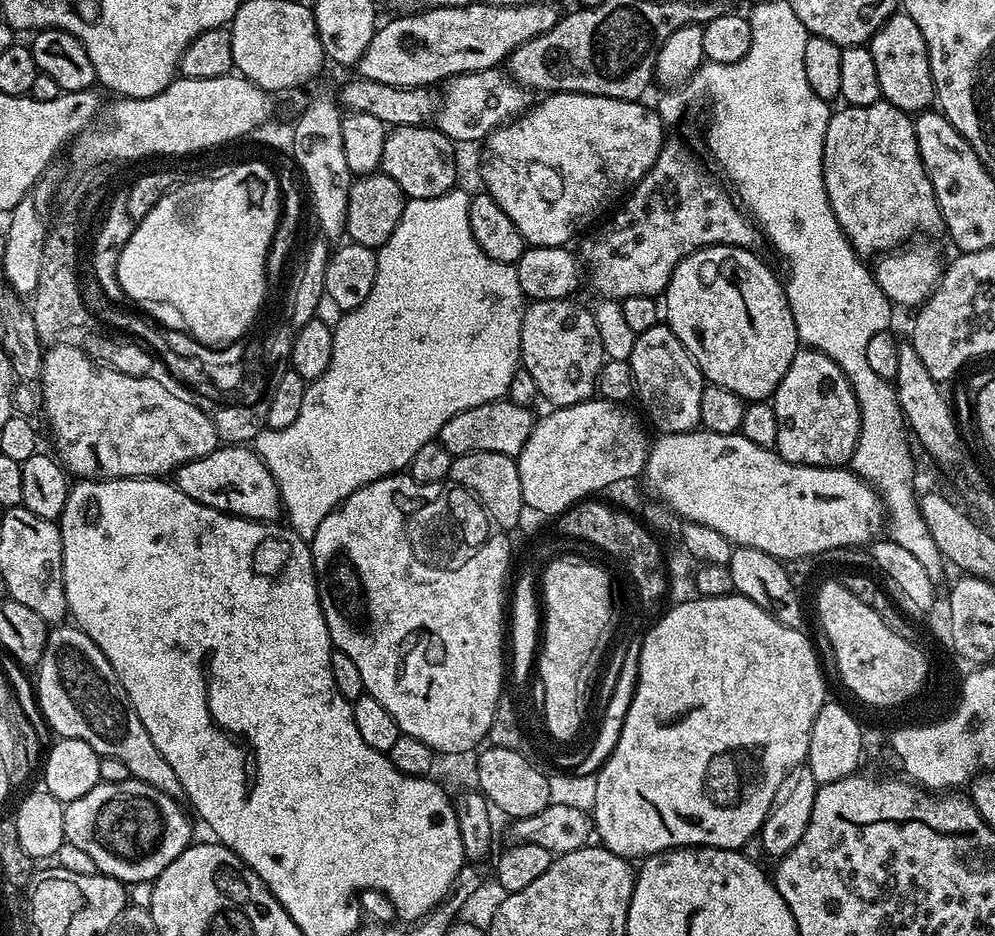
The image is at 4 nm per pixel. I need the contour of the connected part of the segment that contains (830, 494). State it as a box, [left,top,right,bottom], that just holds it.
[642,430,886,561]

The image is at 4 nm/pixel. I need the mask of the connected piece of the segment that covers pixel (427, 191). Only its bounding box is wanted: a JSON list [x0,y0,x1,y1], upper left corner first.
[382,126,457,200]

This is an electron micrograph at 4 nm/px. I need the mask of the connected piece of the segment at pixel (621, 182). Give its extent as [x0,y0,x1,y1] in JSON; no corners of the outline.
[482,92,666,248]

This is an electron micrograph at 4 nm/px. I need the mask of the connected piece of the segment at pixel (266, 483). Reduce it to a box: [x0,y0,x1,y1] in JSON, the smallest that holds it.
[174,446,282,522]

